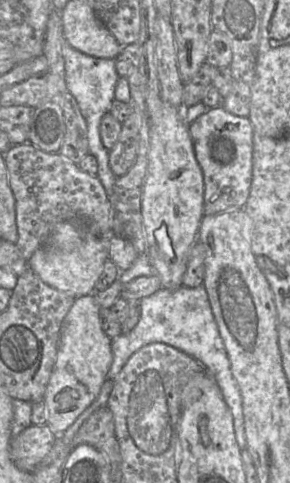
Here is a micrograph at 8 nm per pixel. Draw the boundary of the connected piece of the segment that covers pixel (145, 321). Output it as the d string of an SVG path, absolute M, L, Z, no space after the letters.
M204 285L176 289L160 288L154 294L140 300L141 314L137 325L128 333L121 333L111 340L112 362L99 395L62 434L56 434L69 445L83 423L98 409L106 406L112 390L113 380L128 359L142 347L151 343L170 345L196 359L215 380L233 415L235 437L241 450L247 448L244 430L243 403L239 385L231 371L231 364L212 311Z

